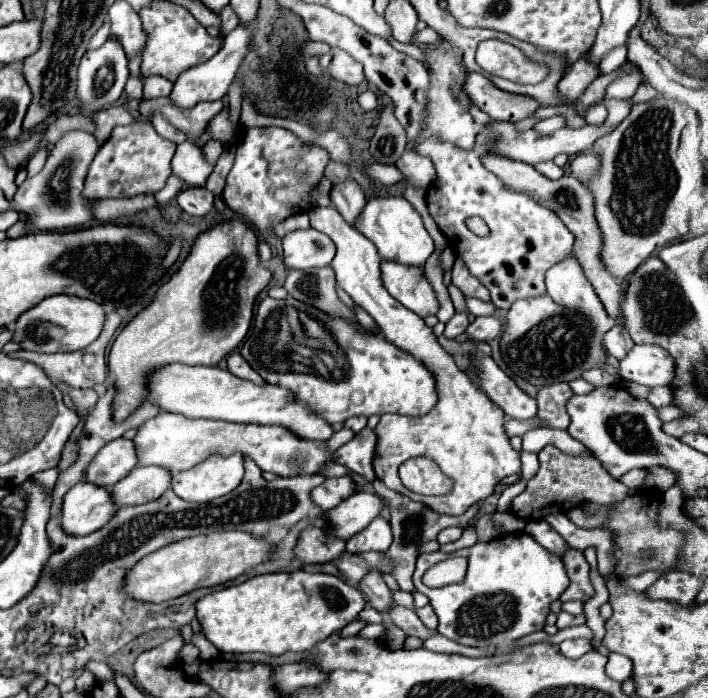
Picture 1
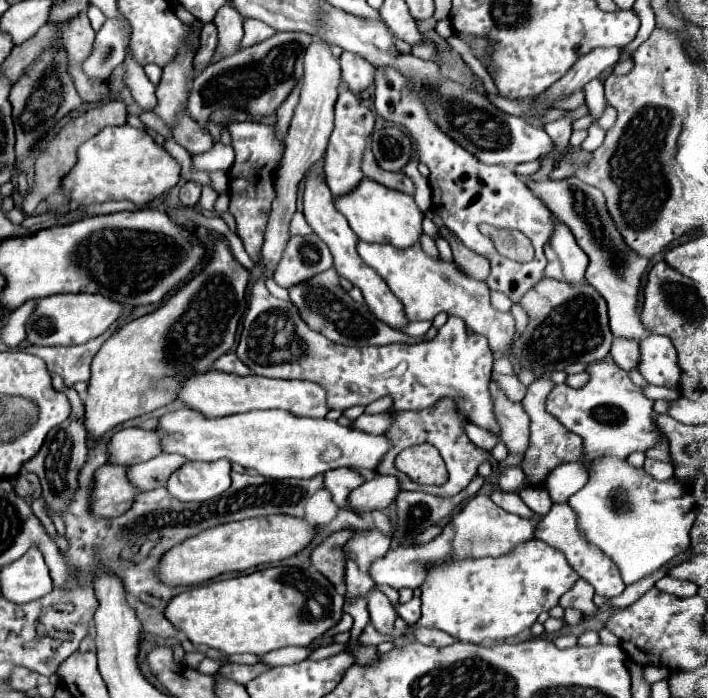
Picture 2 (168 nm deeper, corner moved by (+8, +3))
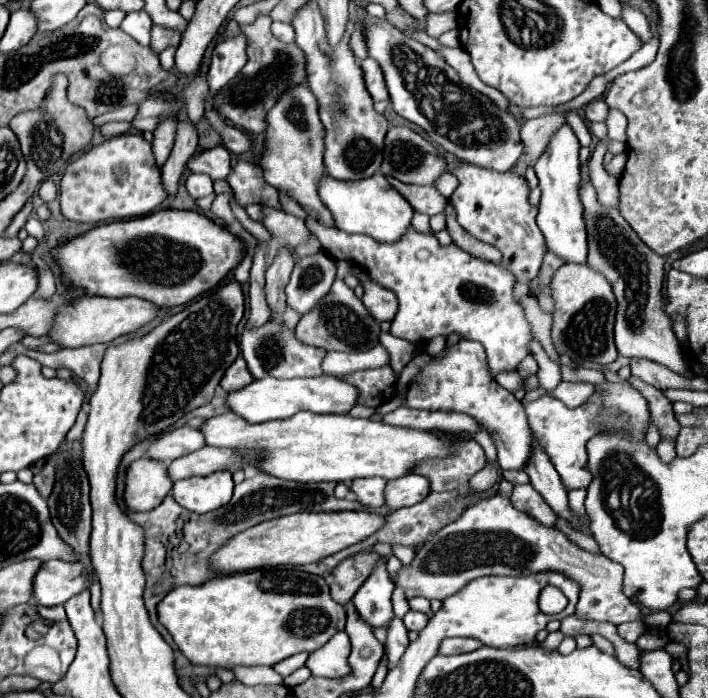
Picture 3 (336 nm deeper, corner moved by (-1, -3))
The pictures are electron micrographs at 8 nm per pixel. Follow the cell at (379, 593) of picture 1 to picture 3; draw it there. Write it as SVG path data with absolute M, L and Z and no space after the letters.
M394 617L388 625L388 637L386 637L386 655L390 661L390 667L400 659L404 649L408 647L408 629L404 627L400 617Z

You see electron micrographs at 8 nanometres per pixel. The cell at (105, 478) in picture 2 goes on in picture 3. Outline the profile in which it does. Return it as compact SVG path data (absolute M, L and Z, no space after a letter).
M138 459L126 471L124 503L130 511L152 511L168 495L172 481L166 477L166 463Z

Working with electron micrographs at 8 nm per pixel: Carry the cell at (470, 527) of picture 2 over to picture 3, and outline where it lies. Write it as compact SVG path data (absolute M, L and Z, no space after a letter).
M494 495L488 499L482 499L480 503L468 507L454 523L448 523L444 529L436 531L430 541L416 551L416 557L410 565L400 567L400 571L394 575L394 585L404 589L406 597L426 597L426 599L446 599L448 595L454 595L460 587L464 587L468 581L482 577L482 575L530 575L540 571L562 571L568 573L568 577L576 579L582 585L580 601L576 605L576 615L582 619L592 621L610 621L614 625L628 623L628 621L642 621L642 611L636 603L632 603L622 593L622 567L608 559L602 553L590 553L572 543L560 529L546 527L534 517L518 511L508 497Z

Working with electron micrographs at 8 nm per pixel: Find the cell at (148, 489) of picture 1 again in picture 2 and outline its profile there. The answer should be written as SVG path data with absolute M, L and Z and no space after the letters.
M161 453L157 457L153 457L151 461L139 463L139 465L131 465L129 467L129 479L133 481L133 485L139 491L149 491L155 487L163 487L169 479L169 475L173 471L177 471L187 459L183 459L183 455L175 455L175 453Z

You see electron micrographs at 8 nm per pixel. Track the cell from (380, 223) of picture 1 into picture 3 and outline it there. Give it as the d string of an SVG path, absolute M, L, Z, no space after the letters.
M376 173L368 179L356 183L338 183L324 175L320 183L320 199L334 215L336 227L348 233L362 233L380 243L396 243L408 229L414 217L414 209L404 201L404 197L390 187L382 173Z

